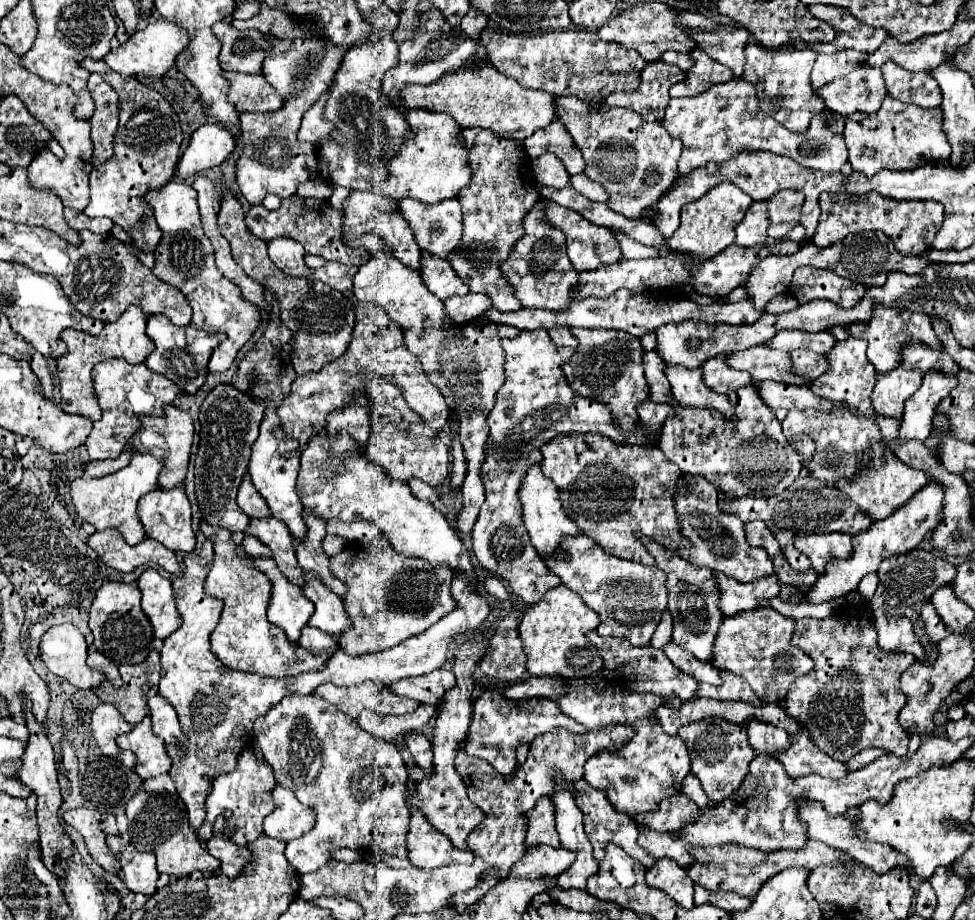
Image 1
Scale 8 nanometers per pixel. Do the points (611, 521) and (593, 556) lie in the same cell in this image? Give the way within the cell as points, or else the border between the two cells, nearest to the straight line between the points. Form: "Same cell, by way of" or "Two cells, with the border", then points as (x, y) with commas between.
Two cells, with the border (582, 534), (590, 536), (591, 539), (595, 540), (595, 543), (599, 544), (599, 547), (602, 547), (609, 553), (614, 553), (626, 560), (650, 565)

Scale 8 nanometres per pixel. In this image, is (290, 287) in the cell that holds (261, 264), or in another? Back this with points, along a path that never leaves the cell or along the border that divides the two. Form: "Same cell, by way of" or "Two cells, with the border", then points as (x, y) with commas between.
Same cell, by way of (275, 273)

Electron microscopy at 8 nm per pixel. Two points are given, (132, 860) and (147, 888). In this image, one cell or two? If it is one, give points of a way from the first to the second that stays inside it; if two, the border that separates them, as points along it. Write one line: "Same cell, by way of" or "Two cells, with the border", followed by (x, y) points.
Same cell, by way of (143, 870)

